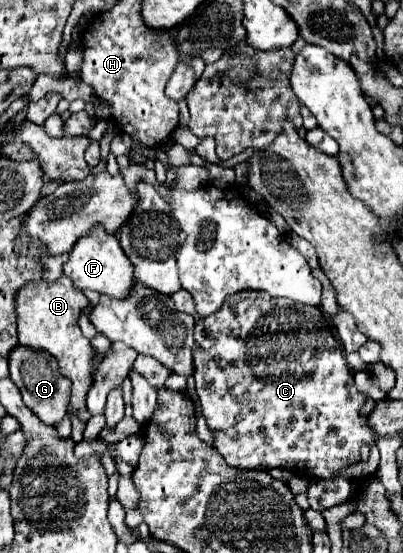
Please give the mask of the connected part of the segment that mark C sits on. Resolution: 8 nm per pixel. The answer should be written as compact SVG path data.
M243 290L233 296L229 296L223 306L207 316L201 318L195 324L195 346L193 346L193 364L195 364L195 382L197 382L197 396L201 402L201 412L207 420L207 426L215 430L215 450L225 458L227 464L233 468L253 470L257 466L267 468L285 468L293 470L297 474L309 476L309 478L333 478L337 472L349 468L351 464L361 460L361 448L363 446L375 446L377 436L375 430L369 426L367 416L361 416L361 408L367 402L367 396L363 396L353 382L353 372L347 366L347 360L343 356L343 348L335 334L331 332L327 316L317 306L297 304L293 300L285 298L273 298L267 292L255 292L255 290Z

